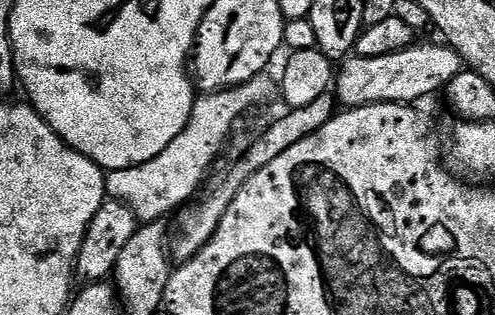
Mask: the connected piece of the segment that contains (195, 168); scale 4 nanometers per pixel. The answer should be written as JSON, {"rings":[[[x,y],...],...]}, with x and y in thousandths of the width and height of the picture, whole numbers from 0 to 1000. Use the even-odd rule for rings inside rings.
{"rings":[[[539,235],[515,241],[477,279],[453,279],[446,292],[428,292],[396,314],[374,413],[366,413],[366,425],[358,425],[358,438],[349,438],[349,451],[317,489],[317,502],[267,533],[214,549],[216,622],[263,654],[281,705],[321,705],[352,660],[368,663],[388,632],[384,622],[408,590],[434,492],[455,470],[477,416],[485,390],[481,381],[505,343],[523,343],[554,305],[558,314],[560,267],[543,244]]]}

